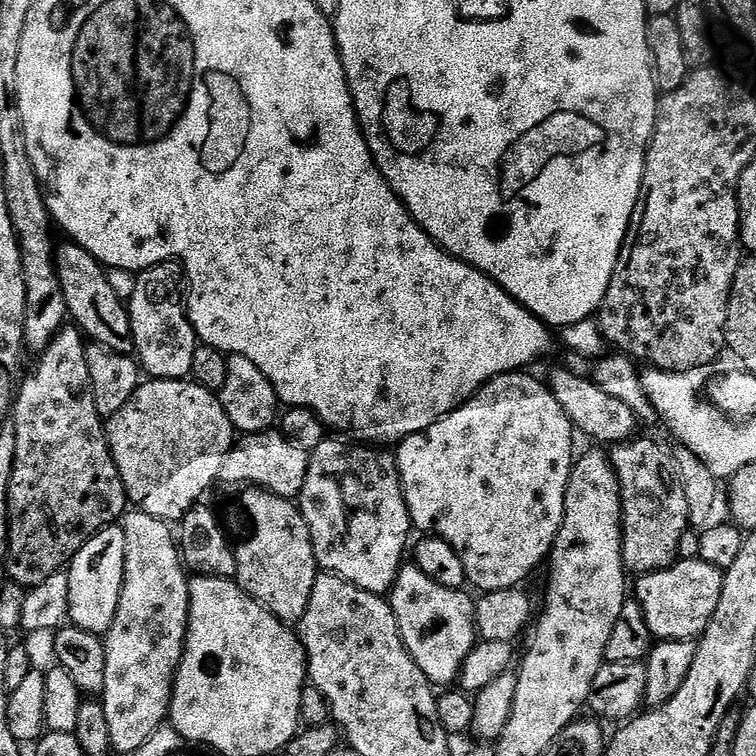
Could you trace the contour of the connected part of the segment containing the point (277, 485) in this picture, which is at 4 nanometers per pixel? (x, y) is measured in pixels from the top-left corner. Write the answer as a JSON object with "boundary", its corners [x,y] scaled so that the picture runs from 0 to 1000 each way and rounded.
{"boundary":[[[369,569],[331,571],[319,575],[308,586],[307,594],[299,601],[299,607],[294,611],[290,639],[292,642],[337,643],[364,656],[390,663],[402,640],[399,594],[389,585],[384,585],[384,579],[378,579],[376,573]]]}

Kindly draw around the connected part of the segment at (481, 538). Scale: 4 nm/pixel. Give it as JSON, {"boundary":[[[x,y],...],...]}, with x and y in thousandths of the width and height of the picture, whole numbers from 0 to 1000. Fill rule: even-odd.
{"boundary":[[[689,489],[667,492],[661,497],[655,497],[623,529],[616,529],[608,538],[591,545],[563,569],[542,574],[536,582],[528,583],[521,598],[524,619],[529,623],[529,647],[534,651],[534,663],[540,671],[540,683],[545,687],[546,700],[552,705],[556,702],[556,706],[578,709],[581,714],[590,716],[603,729],[603,737],[611,743],[618,771],[635,778],[636,784],[657,783],[692,774],[692,767],[714,745],[718,747],[726,739],[730,722],[735,718],[735,708],[741,705],[741,697],[746,689],[749,648],[759,612],[759,602],[757,603],[759,567],[754,553],[749,553],[749,542],[738,537],[738,526],[733,526],[724,507],[718,501],[708,503],[706,499],[697,497],[698,495],[697,491]]]}

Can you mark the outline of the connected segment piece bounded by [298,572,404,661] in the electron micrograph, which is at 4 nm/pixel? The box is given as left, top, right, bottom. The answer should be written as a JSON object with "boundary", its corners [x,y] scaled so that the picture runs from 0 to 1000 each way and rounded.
{"boundary":[[[430,757],[418,763],[410,798],[394,827],[394,840],[406,874],[413,872],[413,852],[534,852],[517,798],[509,790],[501,784],[481,782],[450,762]]]}

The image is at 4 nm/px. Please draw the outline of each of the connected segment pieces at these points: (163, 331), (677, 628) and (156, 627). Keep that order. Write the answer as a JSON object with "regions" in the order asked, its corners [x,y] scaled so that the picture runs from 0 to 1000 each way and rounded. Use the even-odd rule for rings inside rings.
{"regions":[[[[208,352],[187,358],[177,389],[167,406],[175,433],[177,466],[187,488],[208,503],[242,503],[253,499],[262,451],[246,417],[245,398],[239,388],[238,392],[233,388],[233,365],[222,354],[226,353]]],[[[925,738],[905,739],[896,739],[888,751],[873,757],[853,757],[839,772],[839,798],[847,803],[854,828],[869,848],[921,847],[930,841],[944,817],[944,807],[950,807],[950,791],[960,780],[954,753]]],[[[169,675],[161,684],[161,697],[167,706],[167,754],[161,770],[161,786],[156,791],[156,807],[151,812],[151,823],[136,843],[138,864],[140,865],[140,902],[135,917],[135,930],[140,939],[140,960],[146,960],[146,981],[149,991],[155,996],[179,997],[183,987],[188,987],[188,981],[193,981],[193,976],[198,976],[198,971],[204,971],[204,966],[218,956],[225,942],[228,907],[233,902],[233,889],[238,885],[238,873],[243,869],[243,845],[249,841],[249,770],[251,762],[243,750],[243,742],[238,738],[234,710],[230,708],[229,700],[228,704],[222,700],[226,698],[224,689],[210,688],[184,675]]]]}

